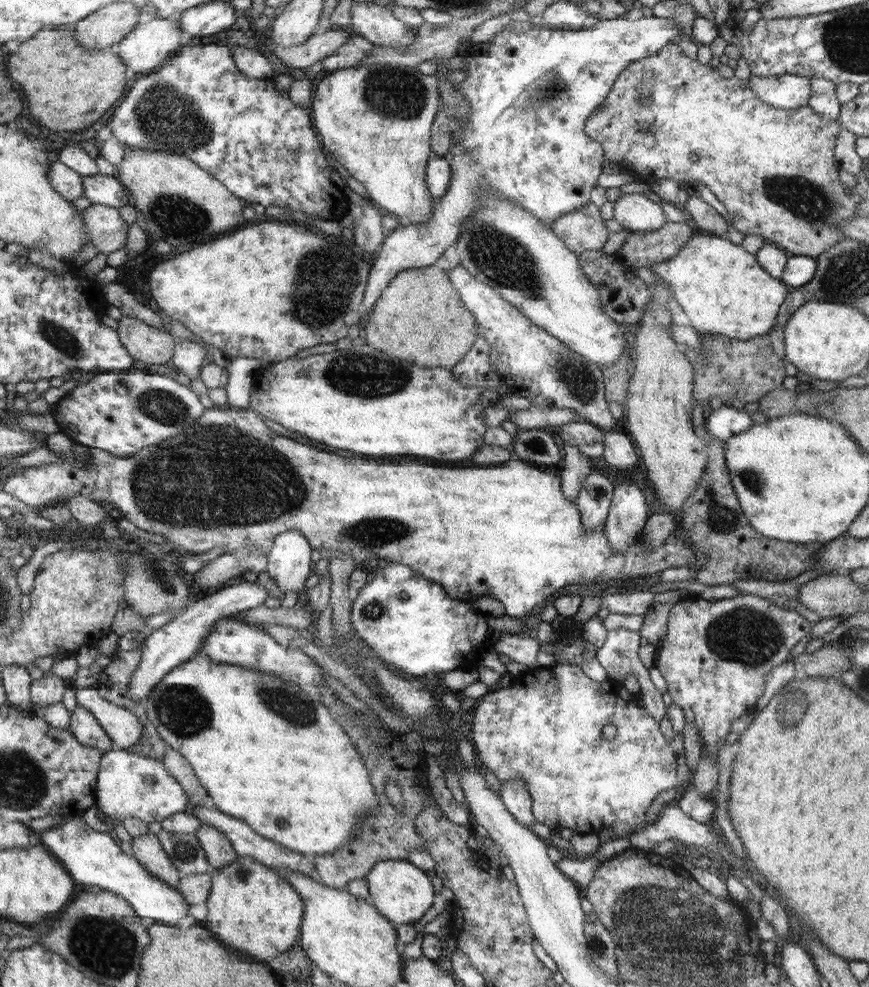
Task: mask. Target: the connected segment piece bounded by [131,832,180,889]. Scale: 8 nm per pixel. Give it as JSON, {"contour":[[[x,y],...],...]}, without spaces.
{"contour":[[[148,832],[146,835],[132,837],[134,857],[147,868],[154,877],[160,878],[168,887],[176,889],[180,882],[180,872],[164,851],[158,836]]]}

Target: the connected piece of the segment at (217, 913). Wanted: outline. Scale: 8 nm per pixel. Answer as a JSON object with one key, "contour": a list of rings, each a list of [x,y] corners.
{"contour":[[[237,856],[236,861],[214,870],[211,875],[210,895],[206,902],[208,914],[207,919],[201,925],[210,932],[218,932],[216,938],[222,944],[228,944],[234,950],[240,950],[244,954],[250,954],[250,958],[254,958],[258,962],[268,962],[272,956],[276,956],[280,952],[286,953],[286,950],[298,940],[298,932],[300,932],[298,928],[303,924],[303,899],[275,869],[264,866],[252,858]]]}

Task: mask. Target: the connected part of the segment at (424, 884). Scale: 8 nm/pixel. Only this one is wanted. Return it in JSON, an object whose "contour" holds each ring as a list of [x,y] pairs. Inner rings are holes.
{"contour":[[[380,861],[372,867],[365,880],[370,890],[369,901],[396,926],[414,924],[420,920],[432,908],[432,900],[436,896],[436,890],[432,888],[432,882],[426,876],[426,871],[420,870],[410,861]]]}

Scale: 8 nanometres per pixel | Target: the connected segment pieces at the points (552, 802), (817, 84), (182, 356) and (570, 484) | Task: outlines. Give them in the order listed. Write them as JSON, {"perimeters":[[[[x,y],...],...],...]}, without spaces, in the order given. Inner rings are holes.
{"perimeters":[[[[560,664],[554,665],[551,669],[536,668],[517,676],[507,687],[498,686],[490,689],[479,699],[477,705],[469,713],[465,730],[468,733],[469,740],[472,741],[473,752],[478,766],[494,772],[500,782],[507,782],[515,778],[522,779],[532,797],[535,820],[550,827],[550,829],[559,831],[568,828],[575,833],[595,835],[606,828],[610,829],[616,823],[624,823],[630,825],[632,831],[636,831],[644,826],[644,819],[646,819],[649,807],[658,794],[667,790],[684,792],[691,787],[693,782],[693,775],[690,773],[688,764],[685,761],[683,734],[675,734],[672,740],[668,740],[662,734],[659,727],[660,723],[655,720],[655,717],[646,708],[640,706],[637,697],[637,695],[628,692],[628,689],[624,687],[621,681],[596,682],[592,680],[580,666]],[[608,724],[616,726],[616,737],[612,740],[604,740],[602,738],[602,728],[608,726]]],[[[810,77],[809,83],[811,95],[809,96],[808,105],[829,121],[837,119],[842,105],[835,91],[836,83],[824,77]]],[[[194,338],[180,340],[180,344],[176,344],[175,359],[172,360],[177,372],[182,372],[191,380],[200,377],[202,368],[212,362],[208,351],[200,343]]],[[[562,444],[564,450],[562,460],[562,481],[563,494],[568,500],[575,503],[576,497],[584,484],[584,479],[592,473],[590,458],[569,444]]]]}

